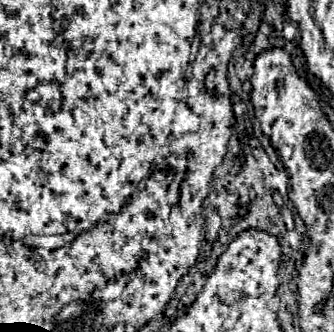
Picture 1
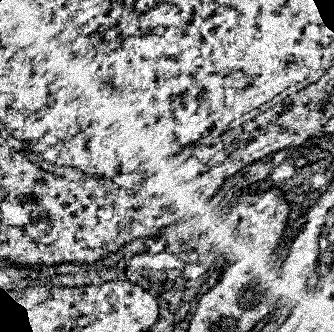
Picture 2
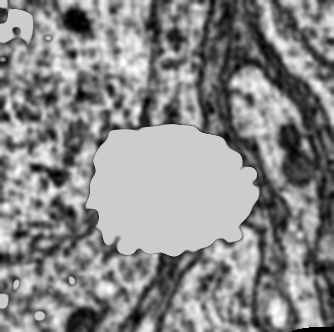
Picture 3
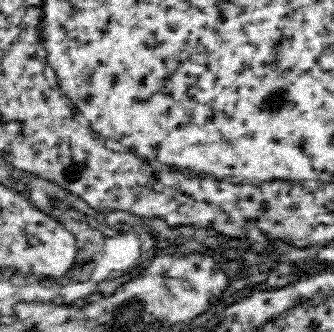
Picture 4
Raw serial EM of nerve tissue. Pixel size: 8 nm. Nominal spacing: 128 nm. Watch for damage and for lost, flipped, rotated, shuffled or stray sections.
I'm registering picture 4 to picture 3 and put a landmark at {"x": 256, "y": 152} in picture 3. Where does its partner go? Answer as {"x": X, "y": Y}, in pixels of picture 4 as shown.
{"x": 141, "y": 278}

